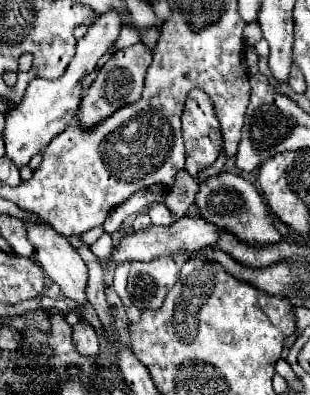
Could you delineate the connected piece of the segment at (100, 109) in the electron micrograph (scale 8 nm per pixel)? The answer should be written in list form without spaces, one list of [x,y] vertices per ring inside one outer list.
[[[135,43],[131,47],[125,47],[117,53],[113,53],[109,57],[109,61],[101,67],[97,79],[91,83],[91,87],[87,89],[85,97],[83,97],[83,103],[79,107],[79,121],[83,125],[89,125],[93,127],[99,119],[115,113],[119,107],[123,105],[129,105],[133,101],[137,101],[141,97],[141,91],[143,91],[143,81],[145,81],[145,73],[149,69],[153,61],[153,53],[149,47],[145,47],[143,43]]]

